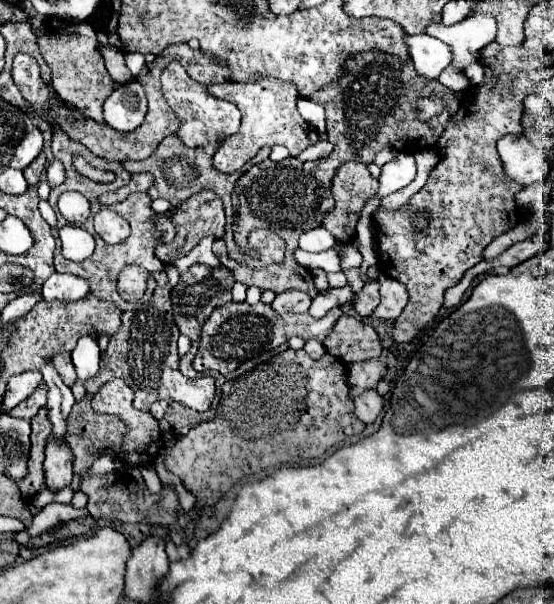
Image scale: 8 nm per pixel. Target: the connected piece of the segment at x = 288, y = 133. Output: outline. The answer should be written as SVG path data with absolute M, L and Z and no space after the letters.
M261 78L257 82L245 82L245 84L237 84L237 82L227 82L227 84L213 84L209 86L209 92L233 102L241 114L241 128L237 134L233 134L231 138L225 138L225 142L219 146L219 150L213 156L213 166L223 172L223 174L233 174L237 170L243 168L243 164L247 160L251 160L259 148L263 146L275 146L275 144L283 144L289 148L291 156L299 156L307 146L313 144L311 140L311 126L301 118L301 114L297 112L295 104L297 104L297 92L295 86L289 82L281 82L281 80L271 80L271 78Z

